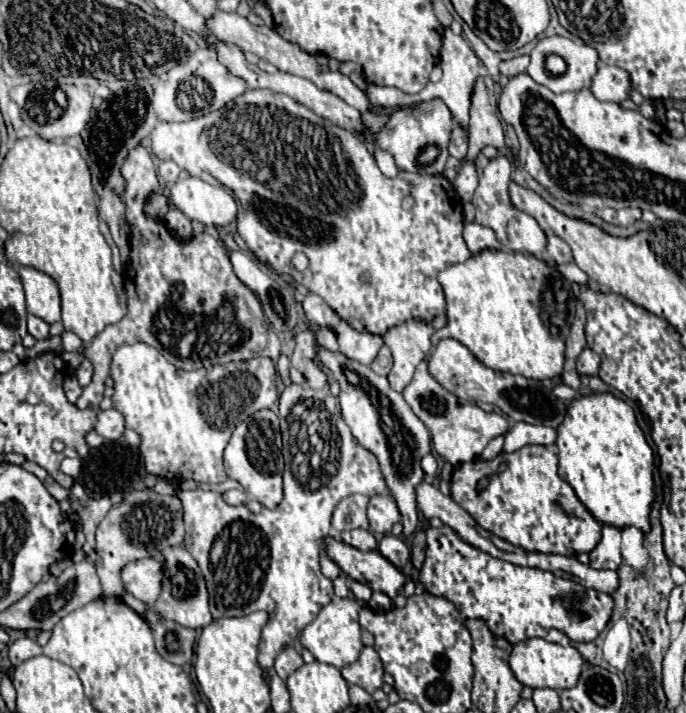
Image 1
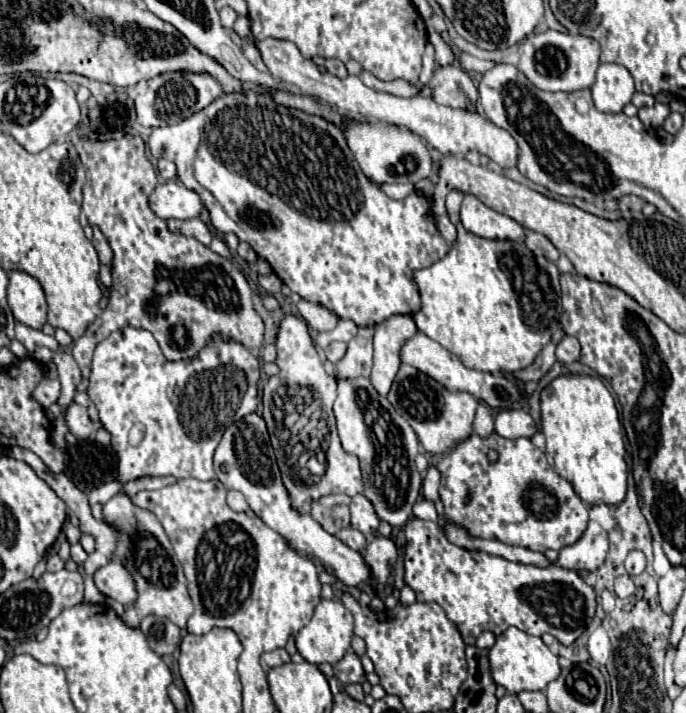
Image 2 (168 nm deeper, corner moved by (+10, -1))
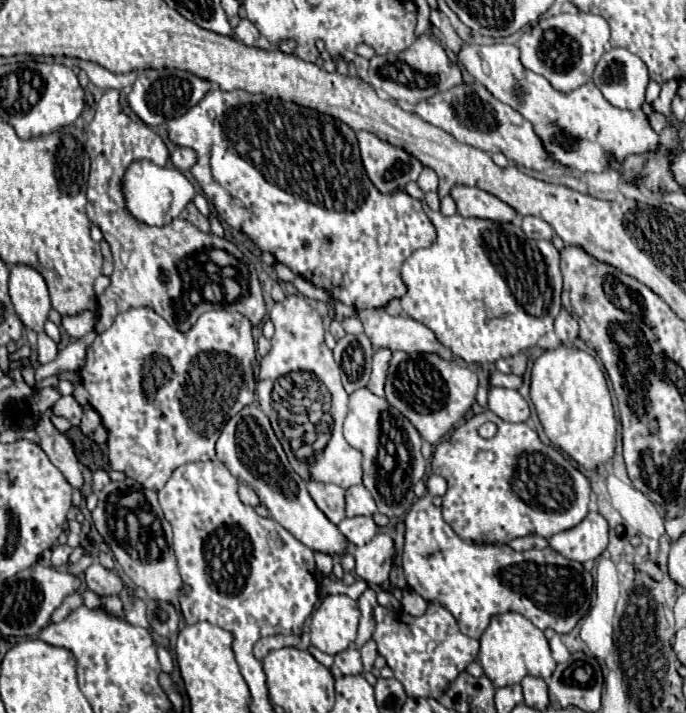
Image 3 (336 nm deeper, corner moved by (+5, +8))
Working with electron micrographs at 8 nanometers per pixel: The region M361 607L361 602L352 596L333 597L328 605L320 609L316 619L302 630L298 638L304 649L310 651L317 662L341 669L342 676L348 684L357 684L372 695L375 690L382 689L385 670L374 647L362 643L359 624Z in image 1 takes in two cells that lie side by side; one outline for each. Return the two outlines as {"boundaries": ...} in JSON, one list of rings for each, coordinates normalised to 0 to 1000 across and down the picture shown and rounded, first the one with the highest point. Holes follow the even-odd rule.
{"boundaries":[[[[513,836],[504,839],[485,837],[478,849],[466,854],[461,868],[440,884],[439,891],[434,893],[437,902],[440,902],[443,910],[446,909],[458,919],[462,928],[481,931],[481,934],[493,938],[516,931],[532,907],[528,902],[523,875],[526,851],[526,844],[513,839]]],[[[532,906],[516,931],[497,937],[507,959],[520,959],[539,975],[560,961],[560,934],[544,906]]]]}

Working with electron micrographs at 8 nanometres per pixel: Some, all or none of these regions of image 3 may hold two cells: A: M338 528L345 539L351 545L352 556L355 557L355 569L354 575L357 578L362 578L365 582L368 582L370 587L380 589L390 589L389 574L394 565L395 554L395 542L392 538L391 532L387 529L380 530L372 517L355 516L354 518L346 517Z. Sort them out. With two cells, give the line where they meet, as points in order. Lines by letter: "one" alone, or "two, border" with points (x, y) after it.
A: two, border (379, 529), (366, 543), (352, 548)

